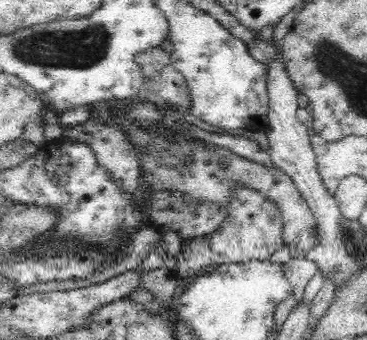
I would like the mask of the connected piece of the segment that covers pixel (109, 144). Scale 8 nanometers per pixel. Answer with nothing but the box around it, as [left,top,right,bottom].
[62,121,139,193]

